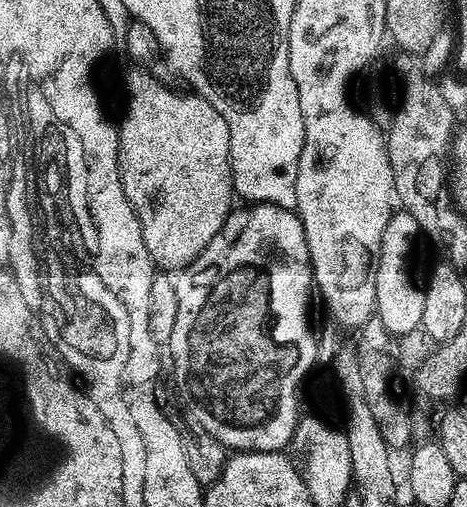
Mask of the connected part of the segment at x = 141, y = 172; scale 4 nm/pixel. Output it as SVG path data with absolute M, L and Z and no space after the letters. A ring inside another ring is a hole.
M132 66L132 69L124 76L124 88L128 91L128 105L124 108L124 117L118 120L120 133L120 177L122 186L126 190L126 198L130 206L136 212L136 222L143 226L143 241L146 242L146 250L151 256L153 265L161 271L179 272L196 260L198 254L213 240L215 234L224 225L225 219L232 211L235 191L231 172L230 158L230 130L227 129L226 120L222 114L214 110L210 103L204 101L195 94L175 92L166 86L162 86L158 79L151 76L148 70L140 66ZM156 144L164 144L164 152L156 152Z

